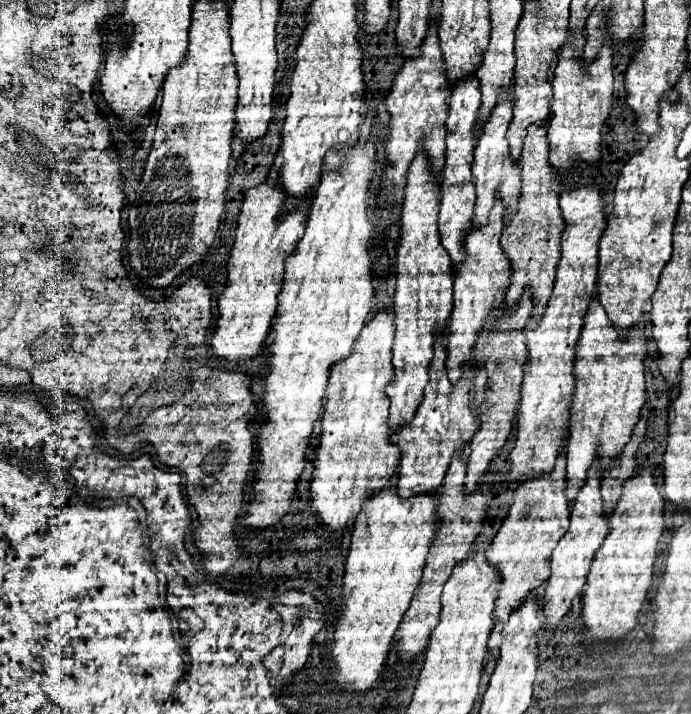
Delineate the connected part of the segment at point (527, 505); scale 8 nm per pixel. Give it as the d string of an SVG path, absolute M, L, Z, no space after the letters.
M566 440L562 442L562 448L558 452L558 460L552 472L544 472L536 478L520 482L520 486L514 490L514 504L510 506L508 516L502 520L500 532L492 538L490 548L486 550L486 558L492 564L498 564L502 574L502 586L496 600L496 620L508 620L510 612L516 610L524 598L536 590L544 580L550 576L550 554L556 548L558 540L566 534L570 524L570 502L566 496Z

